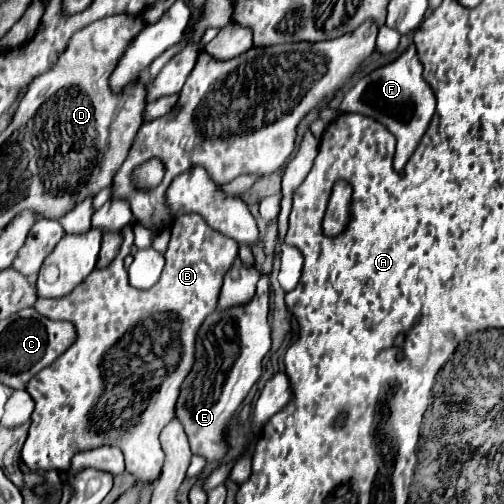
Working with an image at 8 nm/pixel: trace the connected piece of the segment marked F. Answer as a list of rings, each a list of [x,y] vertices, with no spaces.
[[[410,46],[400,58],[392,64],[378,68],[376,72],[362,78],[354,88],[350,88],[340,104],[340,112],[356,112],[370,116],[382,122],[394,136],[396,136],[396,154],[394,154],[394,168],[400,172],[412,152],[416,150],[420,138],[424,136],[430,118],[436,108],[436,98],[432,88],[422,78],[422,64],[418,60],[416,48]]]

